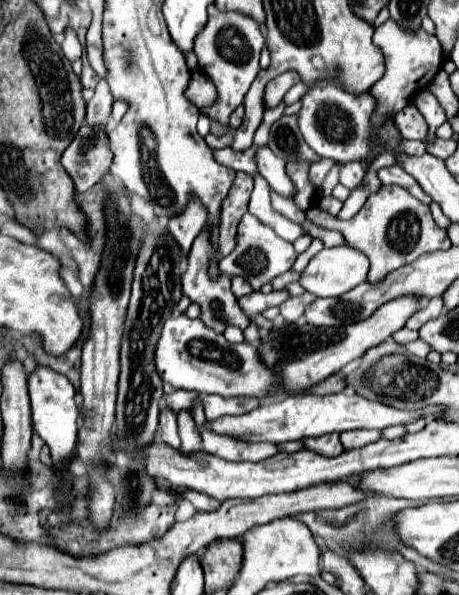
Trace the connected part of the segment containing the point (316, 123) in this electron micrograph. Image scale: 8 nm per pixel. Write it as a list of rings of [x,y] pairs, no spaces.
[[[320,81],[320,85],[312,85],[310,91],[302,97],[302,109],[298,113],[298,125],[308,141],[308,145],[324,157],[332,157],[336,163],[348,163],[348,161],[366,161],[378,157],[384,149],[396,149],[396,145],[402,141],[400,133],[394,123],[386,123],[380,129],[380,137],[384,141],[382,147],[372,149],[370,147],[370,133],[372,133],[372,123],[370,117],[374,113],[376,101],[372,99],[370,93],[364,95],[350,95],[344,93],[344,89],[336,83],[330,81]]]

